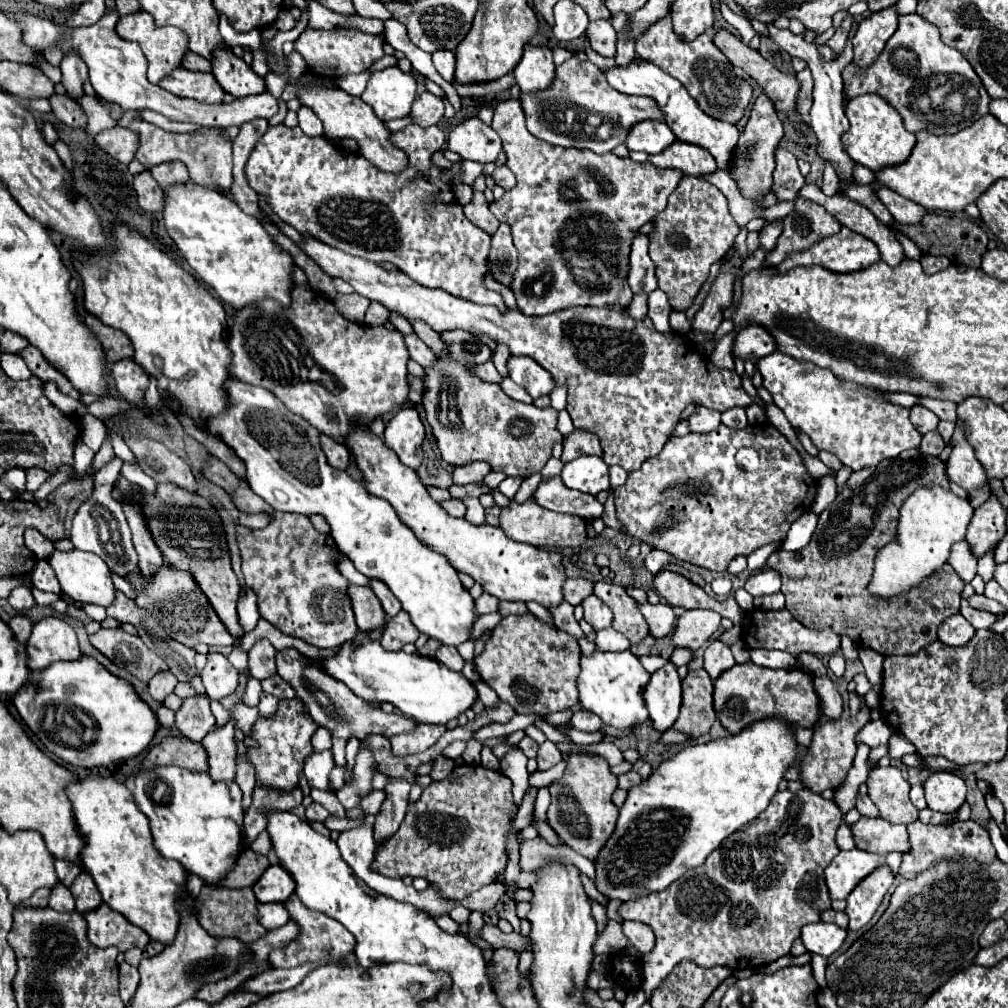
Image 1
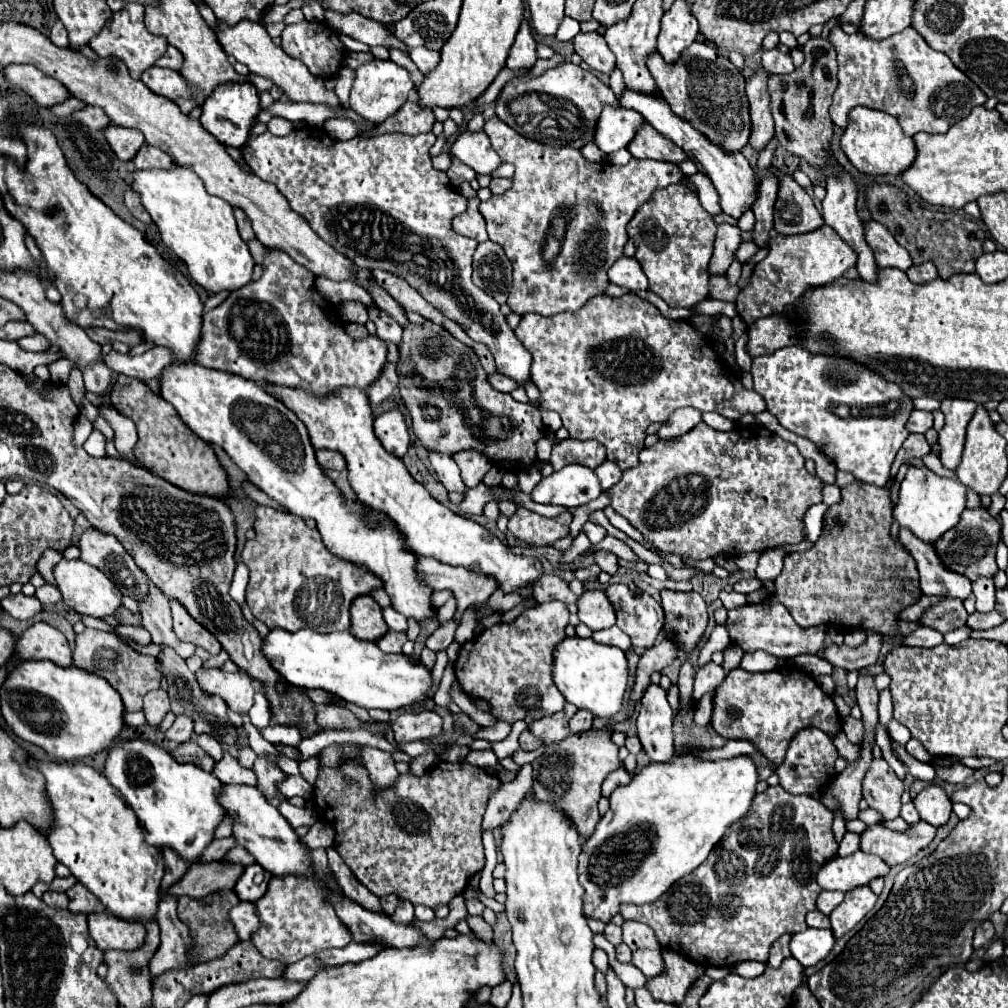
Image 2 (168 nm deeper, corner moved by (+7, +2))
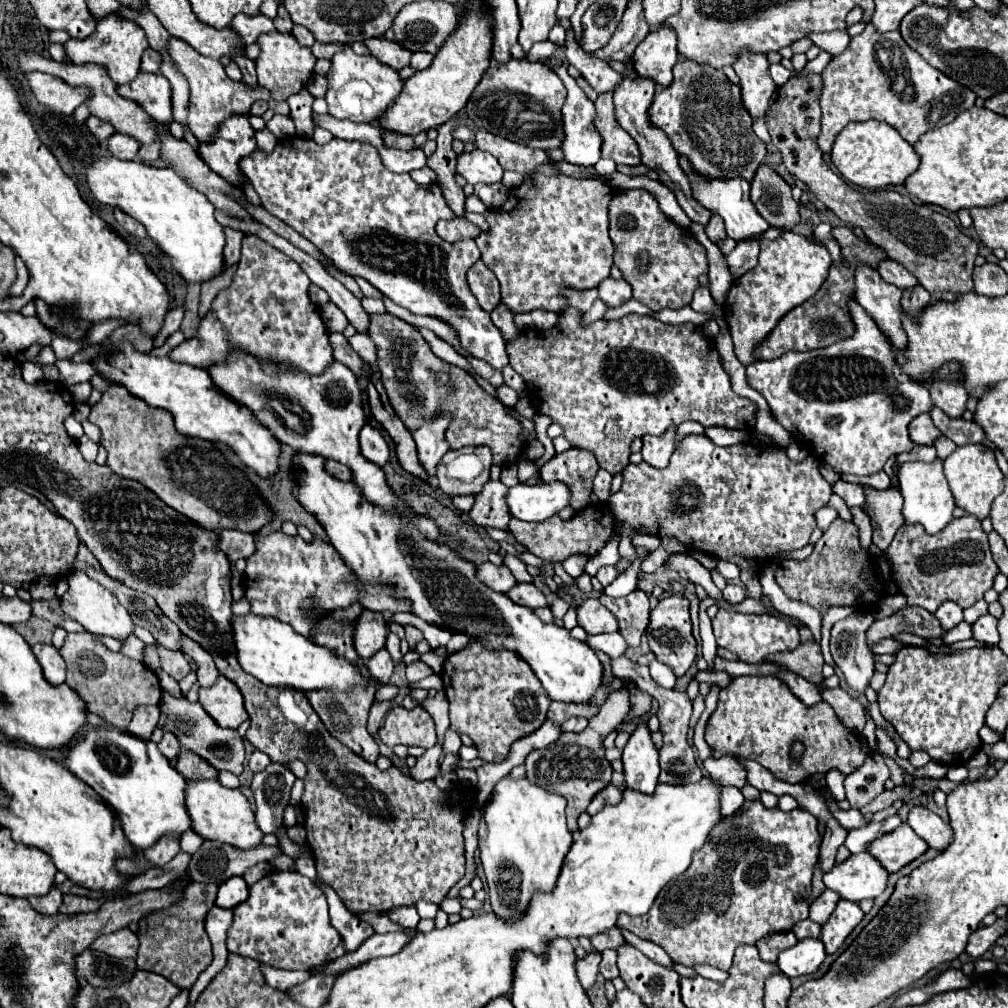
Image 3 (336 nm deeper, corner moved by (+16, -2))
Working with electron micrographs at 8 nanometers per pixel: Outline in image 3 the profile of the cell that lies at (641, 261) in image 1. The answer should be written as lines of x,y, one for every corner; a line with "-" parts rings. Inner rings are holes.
608,277
598,285
598,293
608,307
618,307
632,297
630,285
624,279
612,279
612,277

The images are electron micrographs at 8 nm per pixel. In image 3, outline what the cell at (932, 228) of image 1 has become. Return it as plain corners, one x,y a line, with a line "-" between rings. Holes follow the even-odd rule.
808,75
792,77
772,95
772,107
768,107
766,115
768,133
772,137
772,143
782,153
786,169
796,179
800,179
842,221
860,227
876,247
884,249
886,255
892,257
892,261
904,265
932,295
932,301
954,303
958,295
974,291
972,271
974,259
978,255
978,245
970,237
966,237
950,217
936,213
926,205
918,205
908,195
900,195
890,189
866,191
864,195
830,171
816,145
822,115
820,93
820,75

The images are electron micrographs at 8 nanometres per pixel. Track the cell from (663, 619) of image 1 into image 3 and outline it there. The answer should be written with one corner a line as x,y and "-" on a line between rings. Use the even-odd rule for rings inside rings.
636,589
620,599
612,599
602,593
600,601
606,605
606,609
610,609
616,615
620,635
626,639
626,643
630,647
638,647
640,637
648,627
648,615
650,615
648,595
642,589

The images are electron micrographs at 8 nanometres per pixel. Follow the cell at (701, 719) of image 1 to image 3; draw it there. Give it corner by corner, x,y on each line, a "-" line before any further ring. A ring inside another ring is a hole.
670,595
658,601
656,609
650,615
650,625
646,629
650,651
656,655
658,661
672,667
676,677
682,677
696,659
696,641
692,637
690,613
688,613
688,599
682,595

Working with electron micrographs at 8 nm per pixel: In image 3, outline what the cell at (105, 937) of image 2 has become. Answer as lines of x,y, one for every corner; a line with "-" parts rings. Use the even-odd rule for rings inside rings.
124,927
110,935
100,935
90,947
116,959
136,959
138,937
128,927

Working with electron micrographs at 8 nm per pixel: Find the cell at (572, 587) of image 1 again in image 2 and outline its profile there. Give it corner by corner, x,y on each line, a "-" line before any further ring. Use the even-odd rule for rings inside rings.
543,575
543,577
537,581
537,587
533,589
533,597
535,597
539,603
561,601
561,603
569,605
569,603
575,603
575,601
577,601
577,595
571,593
569,583
563,581
561,577
557,577
557,575

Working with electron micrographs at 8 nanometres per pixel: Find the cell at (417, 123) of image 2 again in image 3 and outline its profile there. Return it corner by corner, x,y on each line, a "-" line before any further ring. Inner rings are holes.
384,133
384,145
392,145
394,149
416,149
426,143
426,133
418,133
414,137
410,135
398,135
398,133

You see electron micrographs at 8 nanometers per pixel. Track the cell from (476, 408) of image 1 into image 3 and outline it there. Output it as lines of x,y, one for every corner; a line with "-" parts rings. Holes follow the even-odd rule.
374,313
370,315
368,335
372,337
378,351
376,367
382,373
382,383
388,399
396,415
410,431
420,427
432,415
448,411
452,415
452,423
446,431
450,449
460,449
466,445
486,445
492,449
494,463
502,465
516,463
522,457
526,443
518,439
520,423
510,417
506,413
506,407
492,395
488,395
466,371
438,359
414,325
388,313
-
436,371
450,373
450,387
438,387
434,383

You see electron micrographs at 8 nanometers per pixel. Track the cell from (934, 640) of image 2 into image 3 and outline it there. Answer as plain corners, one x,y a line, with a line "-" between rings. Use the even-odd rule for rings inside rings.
884,639
884,641
880,641
880,643
876,643
874,647
872,647
872,653
874,655
882,655
882,653
896,653
898,649
902,649
902,643
898,643
898,641
894,641
894,639

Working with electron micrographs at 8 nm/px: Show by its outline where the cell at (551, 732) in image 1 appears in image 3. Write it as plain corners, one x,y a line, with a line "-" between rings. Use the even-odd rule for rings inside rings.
385,685
380,687
374,697
374,701
386,701
386,700
391,700
394,697
397,696
399,691
399,687
395,685

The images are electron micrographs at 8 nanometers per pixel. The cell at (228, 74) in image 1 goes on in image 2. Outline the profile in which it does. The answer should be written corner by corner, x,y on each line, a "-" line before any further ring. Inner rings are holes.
251,81
243,83
229,83
229,85
217,85
213,93
207,97
203,103
203,113
201,113
201,125
223,145
231,147
241,147
247,141
249,129
255,123
255,115
261,111
259,107
259,93

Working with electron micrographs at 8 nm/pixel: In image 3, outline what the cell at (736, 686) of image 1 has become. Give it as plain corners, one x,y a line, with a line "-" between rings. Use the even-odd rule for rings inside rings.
760,675
736,677
730,681
728,687
724,687
720,691
718,709
712,713
712,717
708,719
708,725
706,725
706,743
712,749
712,757
718,759
724,755
732,755
732,757
754,759
756,763
766,767
774,777
778,777
780,781
786,781
786,783
804,783
810,775
816,775
816,773
826,775
832,769
840,771
842,775
848,775
848,773
854,773
868,757
862,751
860,737
856,737
854,731
846,729
838,721
836,713
832,711
832,707
828,703
820,701
812,707
806,707
798,697
792,695
792,691
782,681
778,681
776,677
760,677
-
796,741
804,745
804,753
798,759
790,757
792,745

